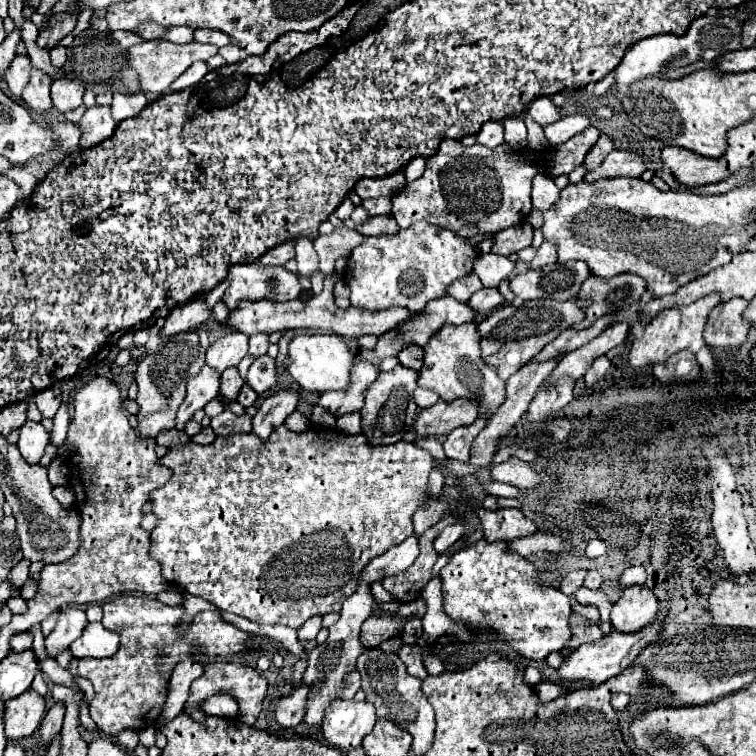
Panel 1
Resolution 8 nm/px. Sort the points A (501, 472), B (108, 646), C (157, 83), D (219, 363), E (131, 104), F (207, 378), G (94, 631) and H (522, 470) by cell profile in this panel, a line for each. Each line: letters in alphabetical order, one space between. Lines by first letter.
A H
B G
C
D
E
F

